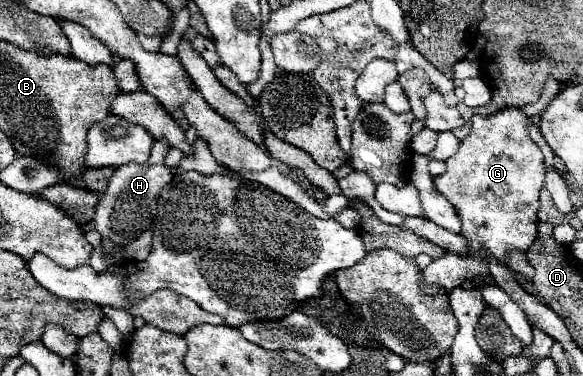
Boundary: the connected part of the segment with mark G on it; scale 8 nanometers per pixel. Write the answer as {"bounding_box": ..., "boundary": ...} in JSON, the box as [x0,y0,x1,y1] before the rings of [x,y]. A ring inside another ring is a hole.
{"bounding_box":[420,107,546,295],"boundary":[[[506,107],[494,115],[488,115],[488,117],[482,117],[482,115],[472,117],[470,135],[460,143],[458,153],[446,161],[446,173],[442,173],[434,179],[436,191],[442,193],[452,203],[458,217],[462,219],[462,237],[468,241],[468,253],[458,255],[458,253],[448,251],[440,259],[434,259],[422,271],[420,289],[424,295],[426,293],[436,295],[440,291],[450,295],[464,281],[490,275],[490,269],[488,269],[490,263],[488,263],[486,253],[492,253],[492,257],[504,265],[510,251],[522,251],[524,253],[534,243],[536,225],[538,225],[538,217],[536,217],[538,193],[544,187],[546,167],[544,167],[544,155],[542,155],[540,147],[530,139],[530,133],[528,133],[528,127],[532,123],[536,123],[536,117],[530,117],[516,107]]]}

